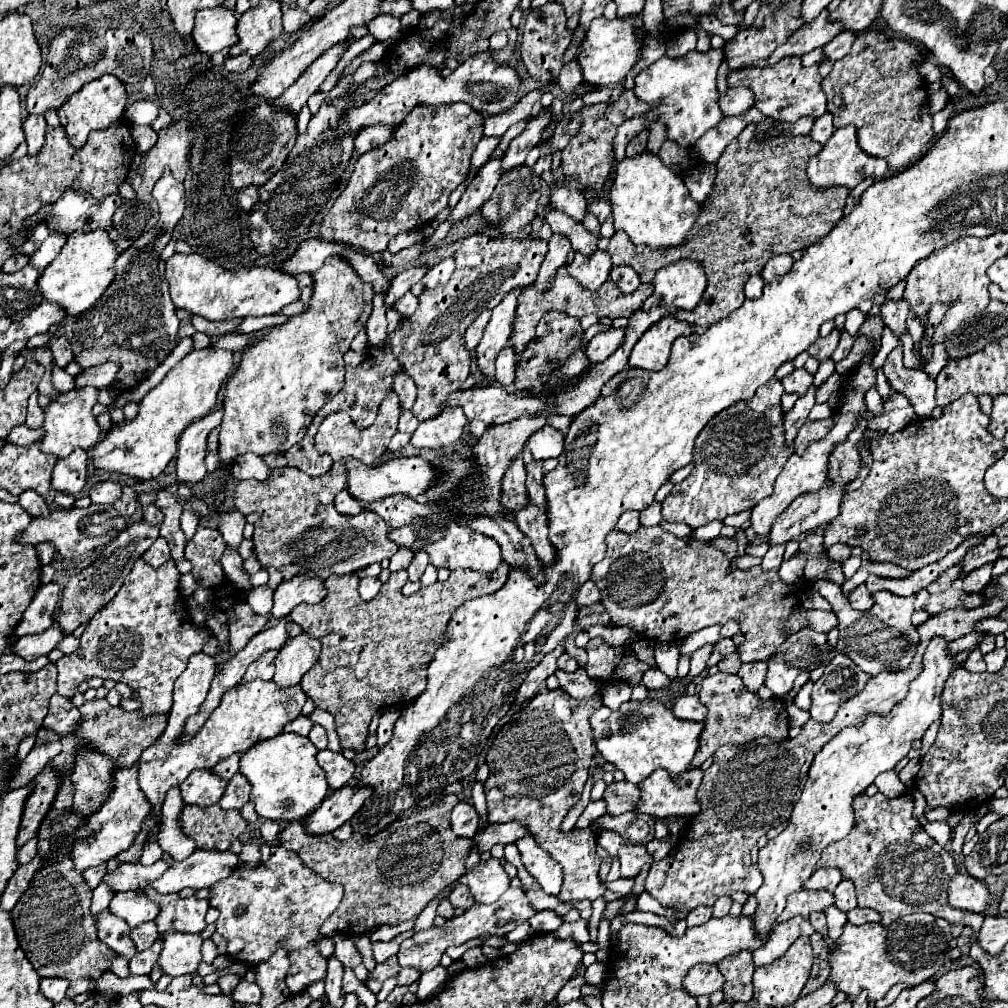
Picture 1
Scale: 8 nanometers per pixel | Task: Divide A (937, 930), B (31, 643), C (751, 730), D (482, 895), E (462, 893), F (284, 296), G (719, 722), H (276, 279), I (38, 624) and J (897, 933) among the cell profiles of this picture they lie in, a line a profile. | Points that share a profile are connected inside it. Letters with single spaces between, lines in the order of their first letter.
A J
B
C G
D
E
F H
I

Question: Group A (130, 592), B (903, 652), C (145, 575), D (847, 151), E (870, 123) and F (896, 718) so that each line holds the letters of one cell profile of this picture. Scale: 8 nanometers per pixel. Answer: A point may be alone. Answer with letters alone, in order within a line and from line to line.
A C
B
D
E
F

